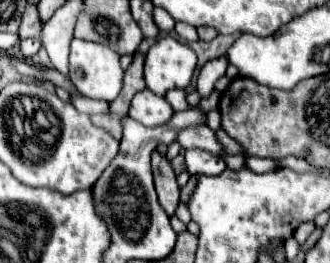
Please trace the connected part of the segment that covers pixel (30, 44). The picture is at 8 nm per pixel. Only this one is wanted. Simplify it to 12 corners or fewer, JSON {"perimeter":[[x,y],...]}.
{"perimeter":[[22,39],[20,53],[34,57],[42,43],[38,39]]}

